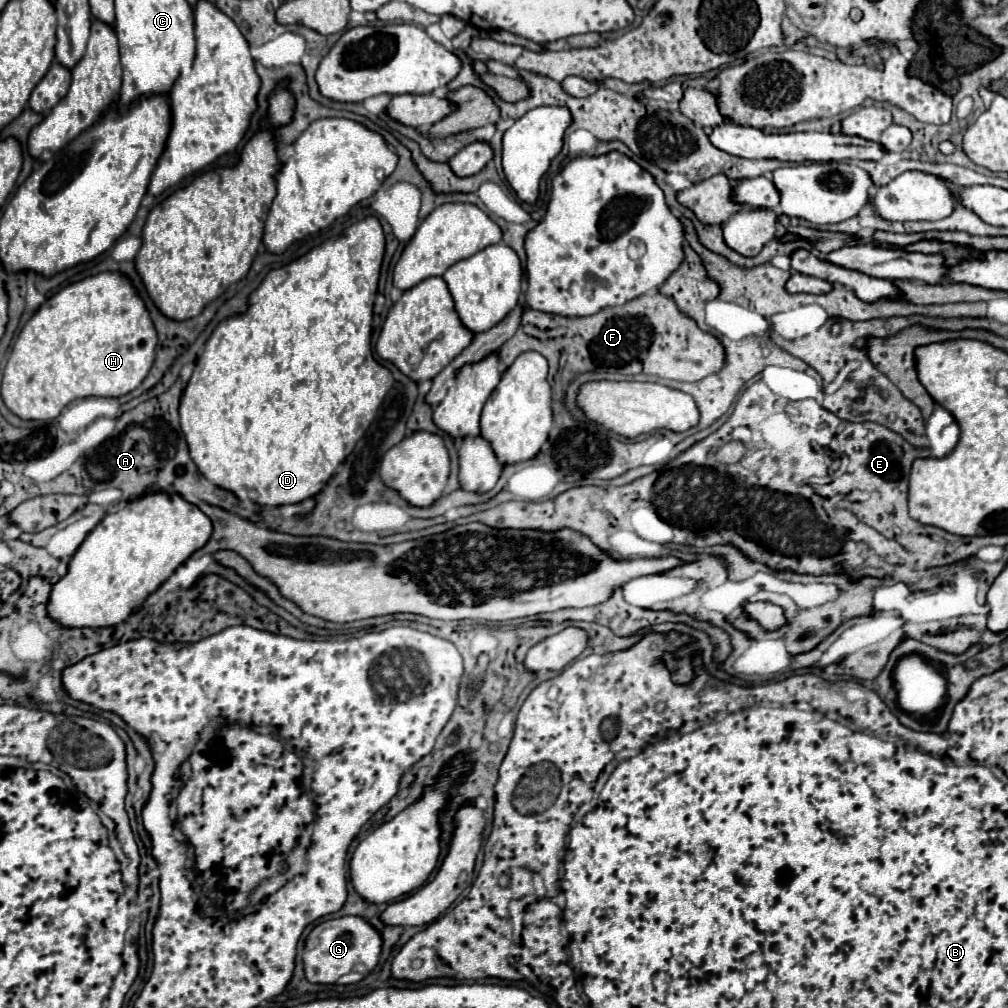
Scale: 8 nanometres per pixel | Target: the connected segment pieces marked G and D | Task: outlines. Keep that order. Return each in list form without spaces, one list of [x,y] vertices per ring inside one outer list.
[[[340,916],[314,926],[306,938],[304,974],[314,984],[354,984],[366,978],[378,964],[382,948],[380,934],[360,916]]]
[[[368,216],[354,226],[346,230],[346,234],[326,240],[318,248],[310,250],[306,256],[290,262],[288,266],[282,266],[278,270],[272,270],[260,288],[252,292],[250,296],[250,308],[244,314],[232,316],[222,320],[212,336],[208,338],[202,356],[196,362],[194,374],[180,398],[180,422],[182,422],[182,432],[186,438],[186,444],[190,448],[190,456],[202,476],[216,484],[218,488],[224,488],[232,492],[238,500],[252,500],[260,506],[284,506],[284,504],[300,504],[306,498],[316,496],[330,476],[334,474],[336,466],[344,462],[348,454],[352,454],[356,442],[362,438],[362,434],[368,430],[368,426],[374,422],[376,412],[392,388],[392,374],[388,368],[380,366],[374,356],[372,356],[372,344],[370,344],[370,334],[372,334],[372,306],[374,306],[374,296],[377,294],[378,281],[380,276],[380,266],[382,266],[385,252],[385,235],[382,226],[376,216]]]

